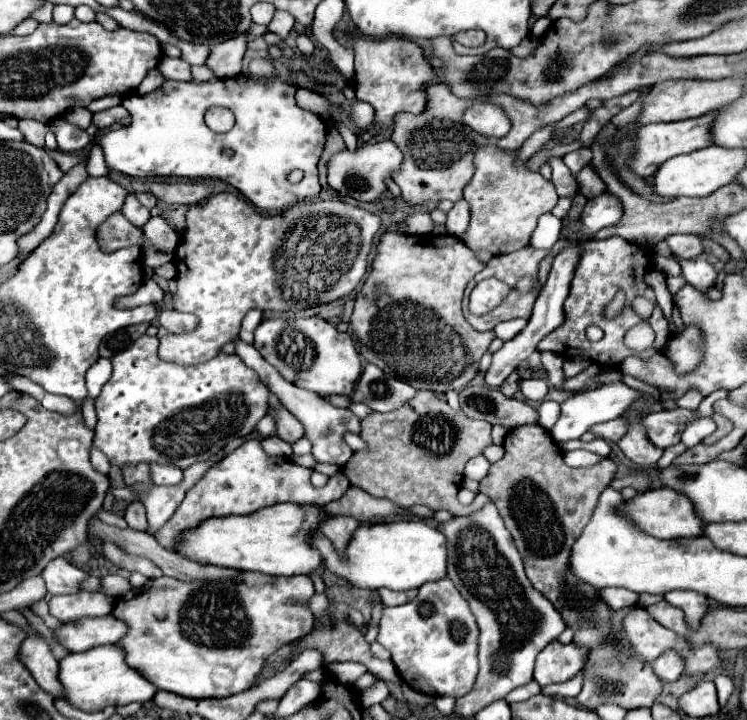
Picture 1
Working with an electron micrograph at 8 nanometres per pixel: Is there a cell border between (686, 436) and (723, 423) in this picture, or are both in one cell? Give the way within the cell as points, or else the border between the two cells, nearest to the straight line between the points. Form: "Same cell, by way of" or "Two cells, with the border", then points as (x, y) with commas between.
Two cells, with the border (703, 442), (709, 435), (711, 435), (711, 433), (715, 432), (716, 423), (715, 421), (713, 421), (712, 417)

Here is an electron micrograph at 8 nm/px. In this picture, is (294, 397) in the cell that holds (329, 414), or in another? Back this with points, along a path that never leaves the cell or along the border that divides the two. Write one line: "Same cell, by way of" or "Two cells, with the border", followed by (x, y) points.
Same cell, by way of (311, 411)

